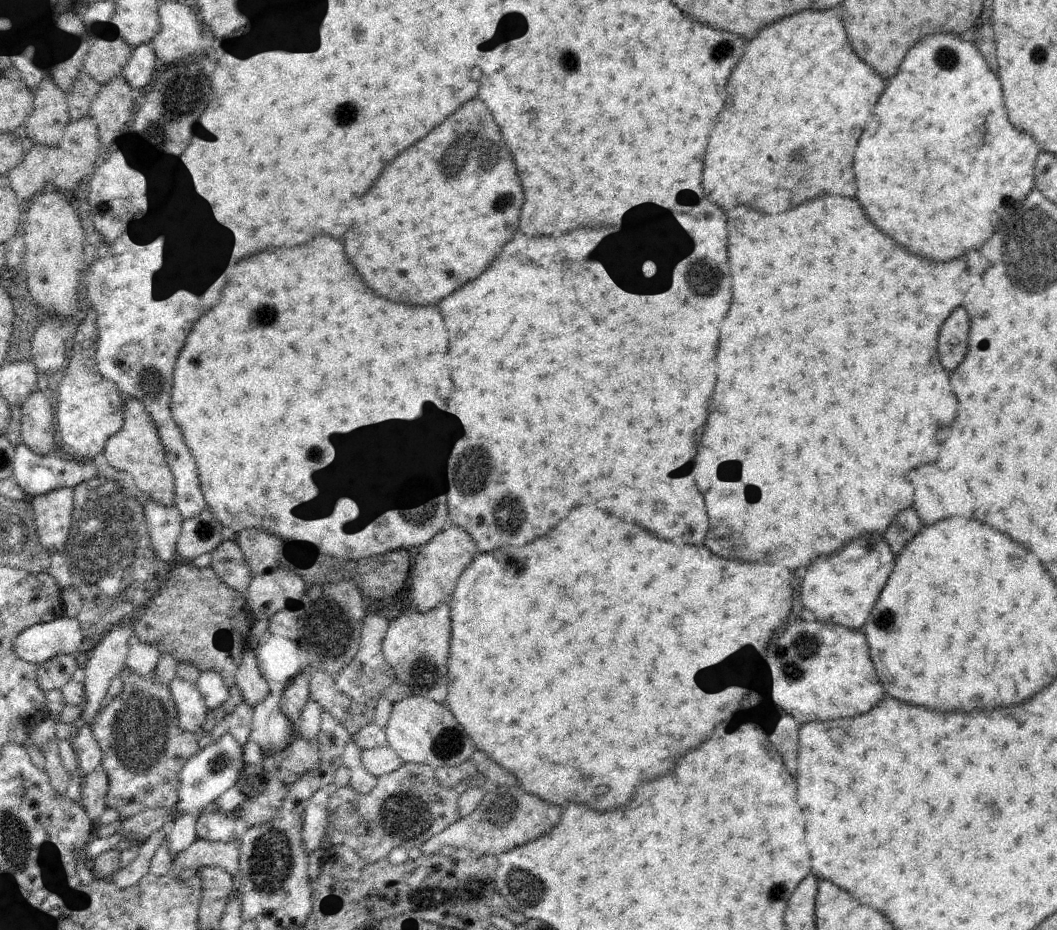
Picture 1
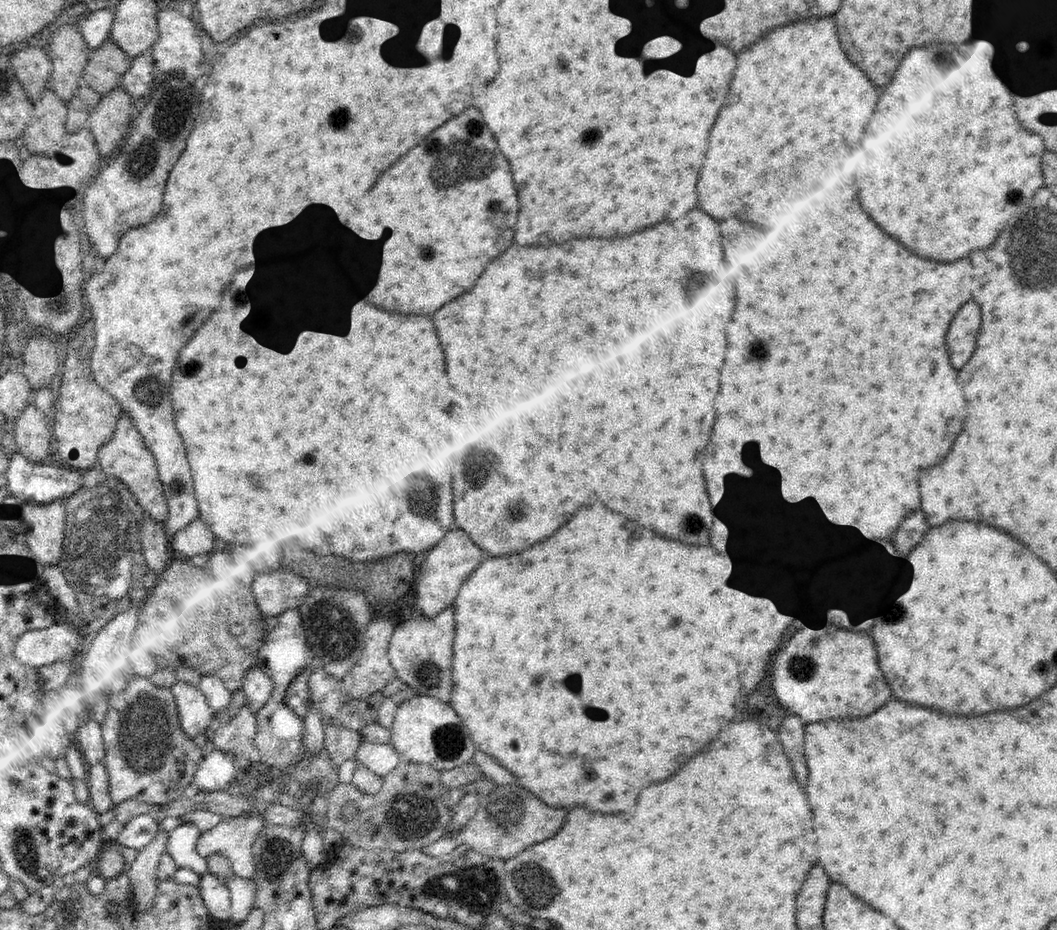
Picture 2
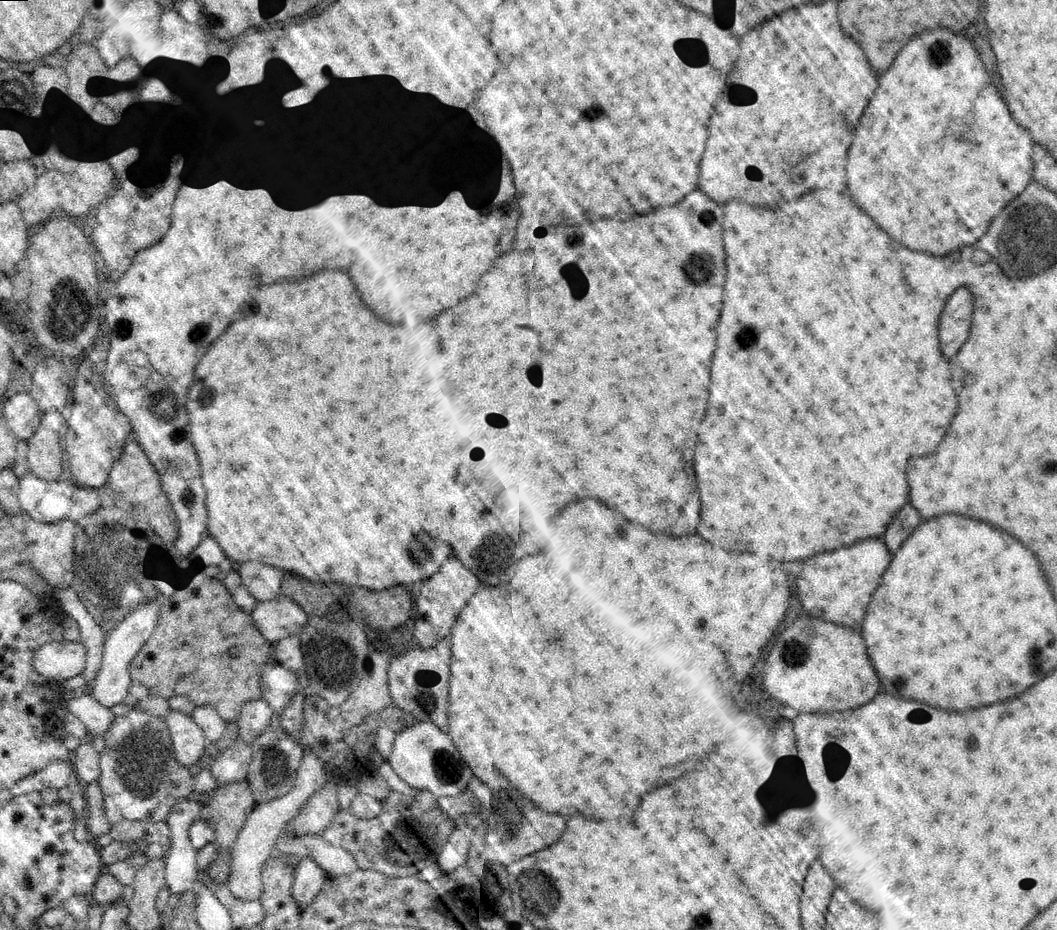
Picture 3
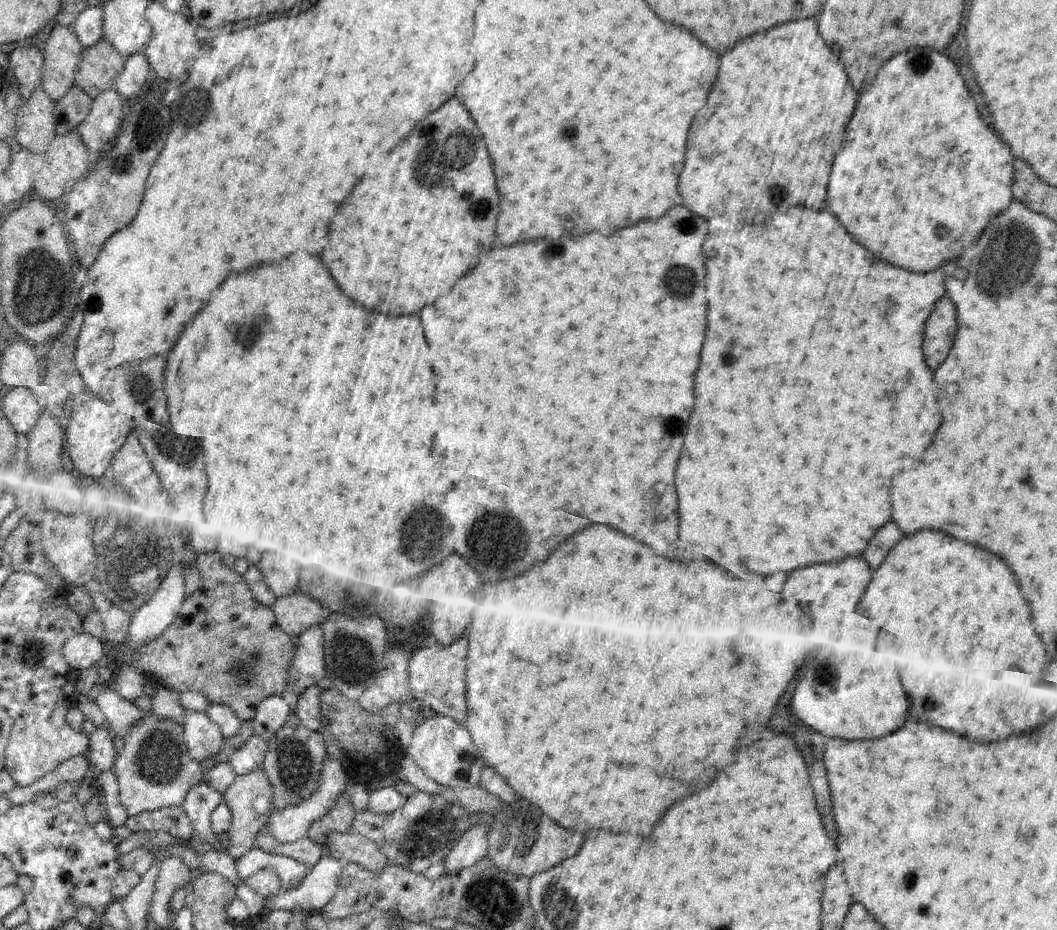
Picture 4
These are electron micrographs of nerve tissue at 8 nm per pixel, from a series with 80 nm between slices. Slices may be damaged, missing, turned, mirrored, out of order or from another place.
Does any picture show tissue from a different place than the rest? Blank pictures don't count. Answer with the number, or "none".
none

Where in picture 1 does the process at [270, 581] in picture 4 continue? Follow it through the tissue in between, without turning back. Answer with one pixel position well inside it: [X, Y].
[262, 551]

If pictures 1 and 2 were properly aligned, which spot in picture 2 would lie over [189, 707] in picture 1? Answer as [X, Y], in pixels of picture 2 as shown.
[195, 702]

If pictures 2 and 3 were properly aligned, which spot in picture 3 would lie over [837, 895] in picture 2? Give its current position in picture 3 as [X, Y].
[837, 897]

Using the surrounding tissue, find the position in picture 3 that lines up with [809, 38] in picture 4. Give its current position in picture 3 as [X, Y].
[828, 27]

